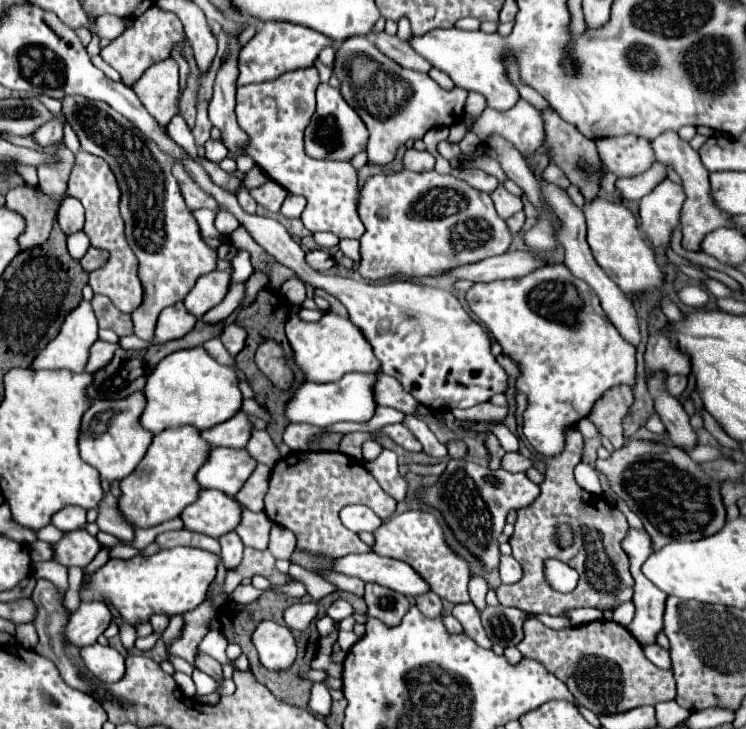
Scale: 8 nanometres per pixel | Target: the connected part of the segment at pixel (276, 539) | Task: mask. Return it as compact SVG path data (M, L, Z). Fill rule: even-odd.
M273 526L269 534L269 552L277 558L277 560L290 561L291 554L296 548L297 538L291 530L283 528L283 526Z

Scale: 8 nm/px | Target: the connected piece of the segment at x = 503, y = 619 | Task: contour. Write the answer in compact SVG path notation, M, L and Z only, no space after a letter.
M487 606L481 612L481 622L489 640L503 648L517 646L521 642L525 618L527 612L519 608L505 608L505 606Z

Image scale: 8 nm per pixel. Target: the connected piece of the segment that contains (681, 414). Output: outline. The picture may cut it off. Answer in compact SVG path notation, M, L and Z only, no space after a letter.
M649 378L649 394L655 402L655 412L661 416L667 434L673 442L673 446L689 452L693 450L699 442L697 442L697 434L689 424L689 416L683 410L683 406L679 404L679 400L673 396L669 396L663 388L663 380L665 378Z

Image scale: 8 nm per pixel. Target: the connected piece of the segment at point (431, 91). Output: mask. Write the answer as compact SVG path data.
M365 36L349 38L339 46L333 72L341 80L343 98L357 110L369 130L369 164L389 164L397 148L407 140L419 140L427 130L437 126L453 126L459 122L457 118L463 116L467 100L465 90L441 90L429 74L405 70L385 58Z

